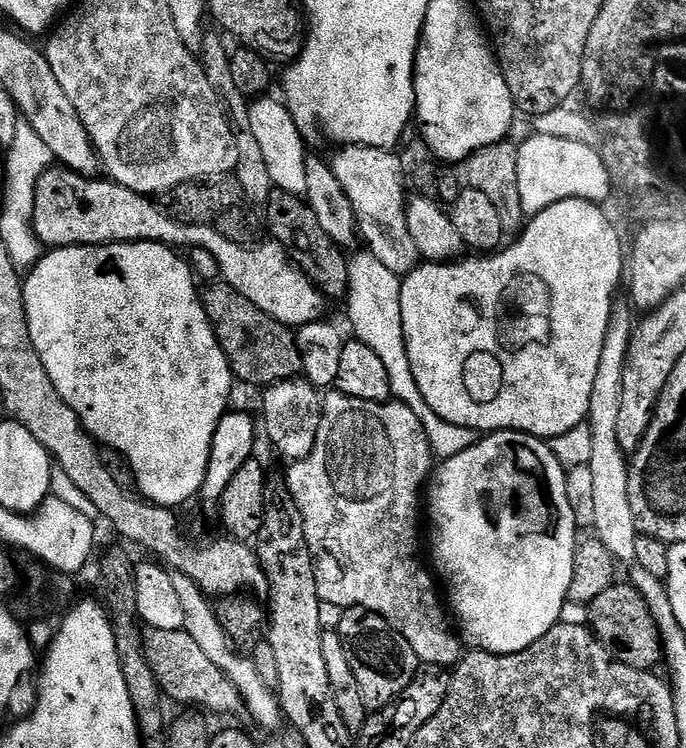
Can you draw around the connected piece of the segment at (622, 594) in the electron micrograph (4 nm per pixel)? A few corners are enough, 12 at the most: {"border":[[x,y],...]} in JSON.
{"border":[[611,584],[588,605],[592,635],[643,672],[662,645],[642,594]]}

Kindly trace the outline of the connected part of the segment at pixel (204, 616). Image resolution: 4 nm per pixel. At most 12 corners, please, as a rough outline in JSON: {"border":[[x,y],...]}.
{"border":[[186,574],[170,583],[184,631],[234,682],[247,715],[272,732],[280,698],[234,647],[209,597]]}

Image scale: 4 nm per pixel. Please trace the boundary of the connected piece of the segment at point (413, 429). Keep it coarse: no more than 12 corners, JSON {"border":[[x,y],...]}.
{"border":[[323,397],[286,483],[321,601],[365,608],[451,669],[420,561],[426,430]]}

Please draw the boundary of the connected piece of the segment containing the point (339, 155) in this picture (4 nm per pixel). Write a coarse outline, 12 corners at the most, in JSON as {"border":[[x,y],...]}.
{"border":[[350,144],[330,163],[359,239],[403,278],[422,257],[395,151]]}

